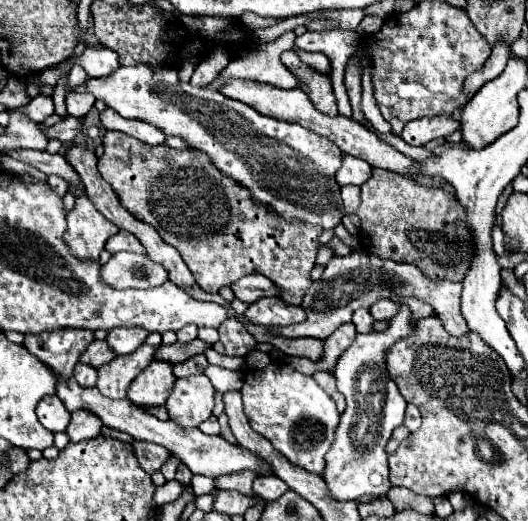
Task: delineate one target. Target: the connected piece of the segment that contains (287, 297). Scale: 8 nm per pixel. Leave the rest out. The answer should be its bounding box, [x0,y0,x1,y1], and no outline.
[99,132,323,306]

